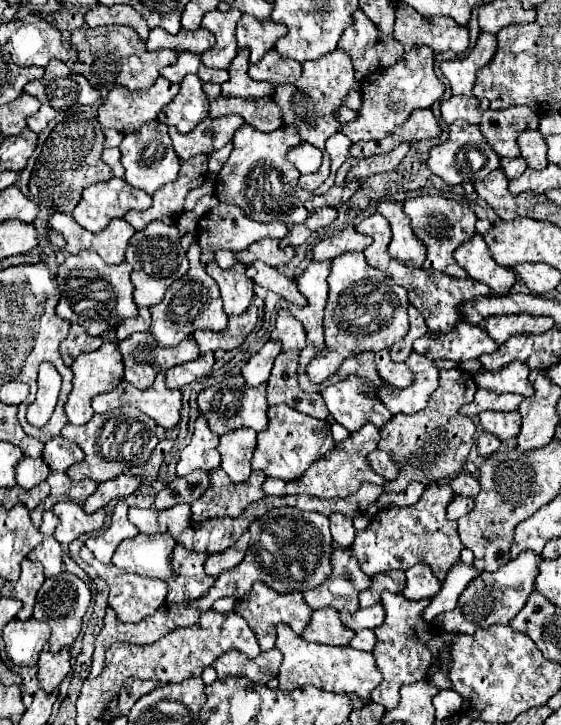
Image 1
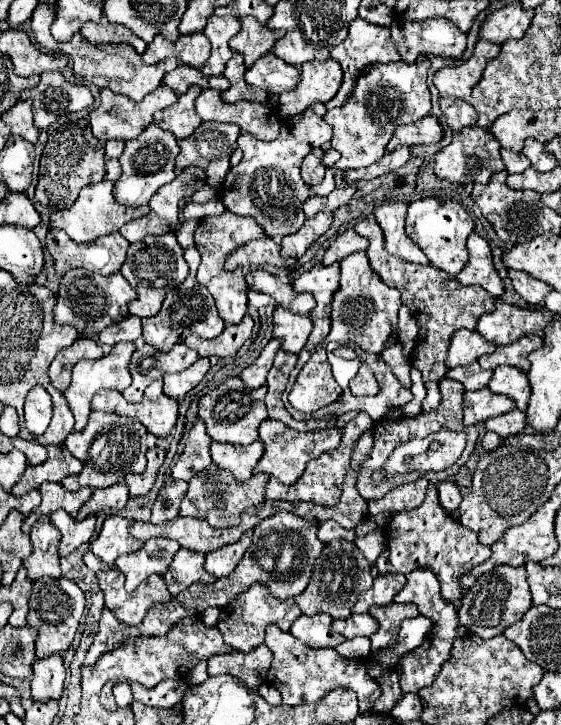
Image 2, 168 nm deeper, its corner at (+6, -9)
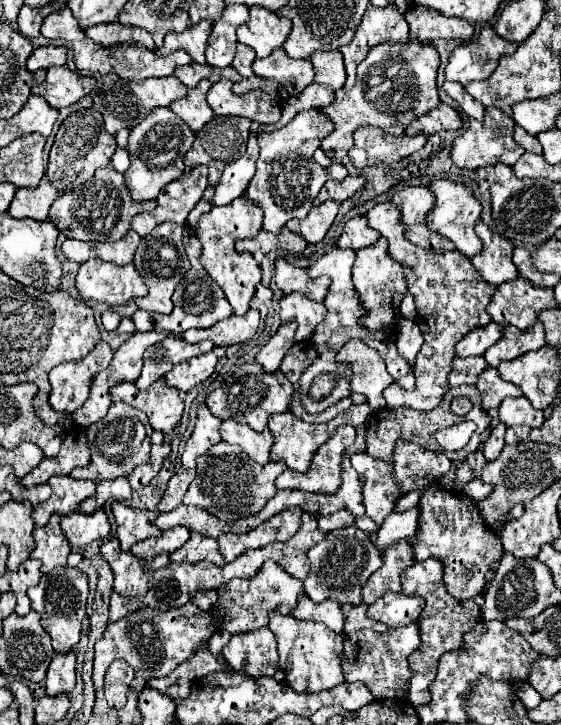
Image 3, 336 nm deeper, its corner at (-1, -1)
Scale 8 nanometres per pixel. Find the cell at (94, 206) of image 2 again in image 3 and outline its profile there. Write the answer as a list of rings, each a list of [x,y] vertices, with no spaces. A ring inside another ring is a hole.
[[[111,166],[97,170],[85,184],[79,188],[61,194],[49,210],[49,222],[53,222],[65,238],[81,240],[81,242],[115,242],[125,236],[131,228],[133,216],[141,212],[153,212],[155,202],[135,202],[129,194],[125,176],[115,172]]]

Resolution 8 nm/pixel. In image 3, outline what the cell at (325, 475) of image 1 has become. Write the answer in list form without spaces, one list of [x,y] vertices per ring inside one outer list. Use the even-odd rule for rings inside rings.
[[[339,426],[335,430],[335,436],[331,436],[331,440],[327,440],[327,444],[319,448],[319,452],[315,452],[315,460],[311,462],[307,474],[285,470],[277,476],[277,488],[335,494],[341,486],[341,454],[347,446],[353,444],[353,440],[355,428]]]

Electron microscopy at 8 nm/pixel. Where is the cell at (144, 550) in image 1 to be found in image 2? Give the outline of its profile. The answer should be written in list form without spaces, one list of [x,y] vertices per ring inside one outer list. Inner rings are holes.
[[[152,538],[144,542],[144,546],[132,554],[124,554],[116,558],[116,568],[124,572],[126,576],[126,588],[128,592],[134,592],[142,580],[146,580],[150,574],[164,574],[170,566],[176,550],[180,550],[180,544],[176,540],[168,538]]]

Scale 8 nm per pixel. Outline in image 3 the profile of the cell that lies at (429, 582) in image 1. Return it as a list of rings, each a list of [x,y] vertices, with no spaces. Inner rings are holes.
[[[429,558],[425,562],[415,562],[411,568],[405,568],[405,572],[401,572],[401,586],[405,594],[421,596],[425,600],[425,608],[417,620],[419,632],[421,632],[421,644],[409,656],[409,666],[413,670],[409,702],[417,708],[421,704],[431,702],[429,684],[437,676],[439,656],[443,656],[449,650],[459,650],[463,646],[463,636],[475,628],[481,616],[479,616],[479,606],[473,600],[457,600],[445,590],[443,564],[435,558]]]

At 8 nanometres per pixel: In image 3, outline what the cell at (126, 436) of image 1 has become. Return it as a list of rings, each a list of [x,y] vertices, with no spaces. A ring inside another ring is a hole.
[[[115,402],[105,420],[87,428],[87,440],[91,446],[91,464],[83,468],[75,468],[69,476],[75,480],[113,480],[119,476],[129,476],[135,466],[149,462],[149,448],[151,448],[151,424],[143,412],[131,408],[125,402]]]

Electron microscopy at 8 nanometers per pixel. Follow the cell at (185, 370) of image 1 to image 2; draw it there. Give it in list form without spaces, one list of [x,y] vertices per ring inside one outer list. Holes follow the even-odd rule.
[[[200,358],[190,368],[182,370],[178,374],[164,376],[164,394],[174,400],[182,400],[194,386],[200,384],[200,380],[206,376],[208,368],[210,368],[210,360]]]

